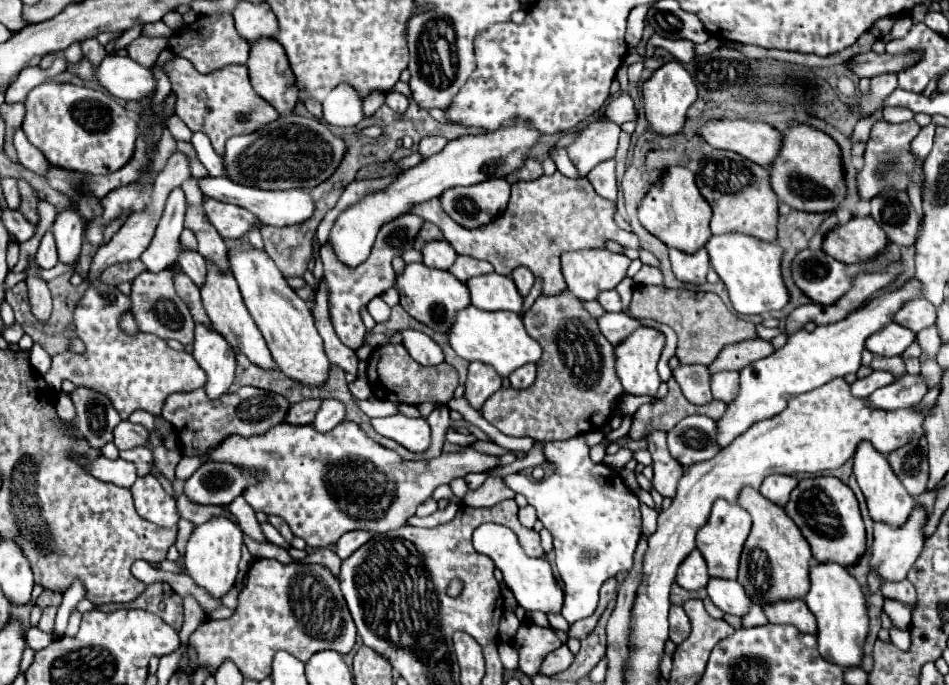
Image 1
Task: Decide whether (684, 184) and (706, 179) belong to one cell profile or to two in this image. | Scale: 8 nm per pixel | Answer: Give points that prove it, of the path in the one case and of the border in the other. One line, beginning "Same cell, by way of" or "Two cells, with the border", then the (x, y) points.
Two cells, with the border (694, 169), (696, 185), (702, 197), (710, 204), (713, 211), (710, 223), (713, 236)

